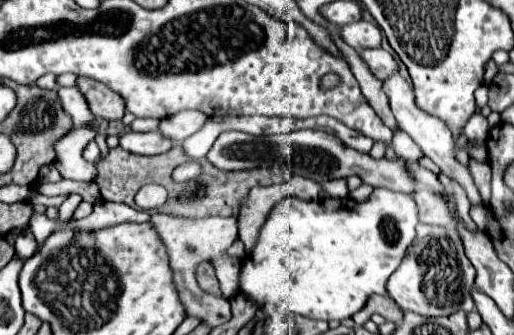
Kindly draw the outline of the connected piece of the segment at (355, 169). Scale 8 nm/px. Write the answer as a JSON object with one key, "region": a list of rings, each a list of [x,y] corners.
{"region":[[[303,128],[291,134],[279,134],[279,136],[251,136],[245,132],[223,132],[215,144],[211,146],[207,160],[219,168],[219,170],[251,170],[251,168],[273,168],[273,162],[277,162],[279,168],[289,168],[297,176],[305,176],[315,180],[317,184],[323,184],[327,180],[335,178],[349,178],[359,176],[363,184],[369,184],[373,188],[387,188],[395,192],[411,194],[415,190],[415,182],[411,174],[407,172],[405,164],[395,164],[385,158],[373,160],[369,154],[355,152],[347,148],[335,134],[327,134],[323,130],[311,130]]]}

